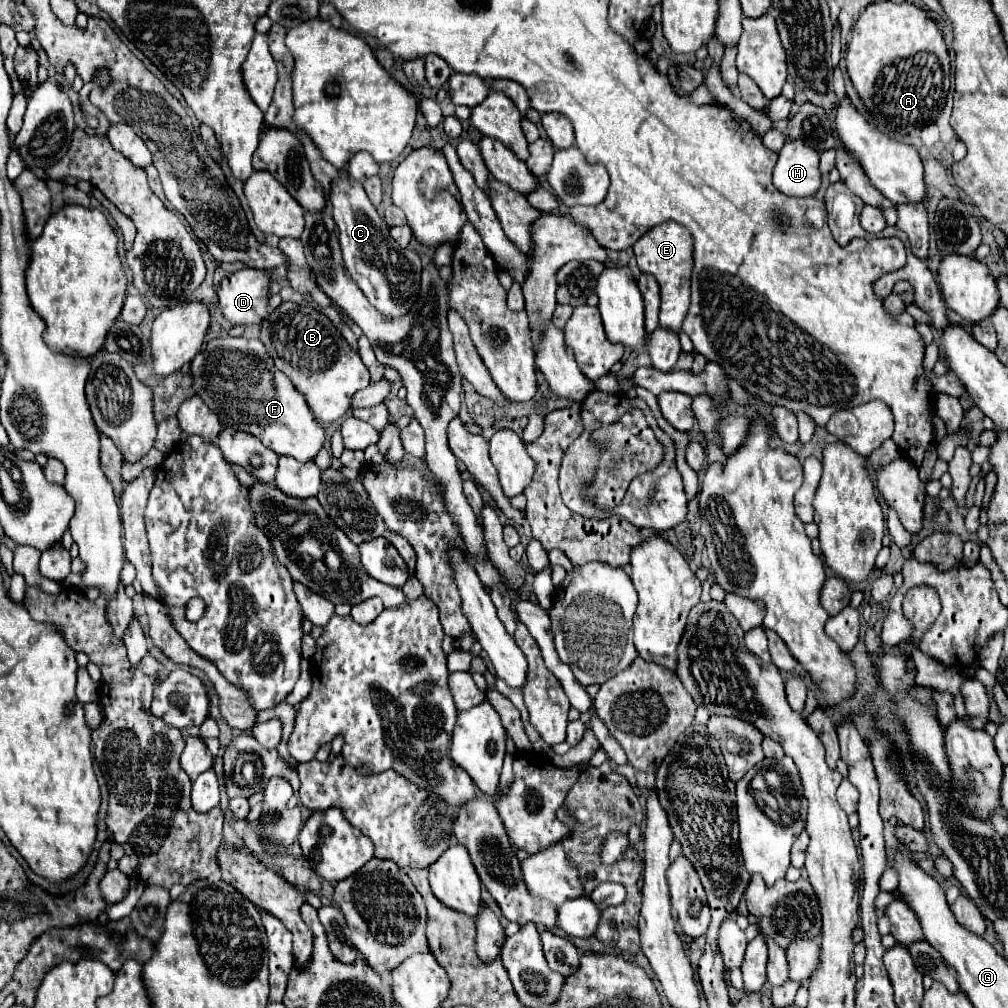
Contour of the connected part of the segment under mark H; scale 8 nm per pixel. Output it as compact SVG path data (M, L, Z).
M786 141L774 167L774 185L786 195L814 195L820 187L818 161L818 153L802 141Z

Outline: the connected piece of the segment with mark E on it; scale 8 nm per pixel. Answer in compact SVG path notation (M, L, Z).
M664 223L650 229L644 237L634 243L634 255L642 273L656 277L662 293L660 305L660 327L680 333L682 323L690 307L690 273L692 273L692 237L688 229L676 223Z

